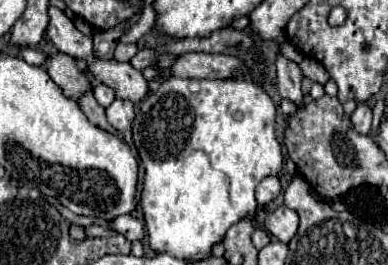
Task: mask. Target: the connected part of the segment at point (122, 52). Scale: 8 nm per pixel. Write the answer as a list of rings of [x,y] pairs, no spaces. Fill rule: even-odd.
[[[119,42],[117,48],[115,48],[115,58],[121,60],[121,62],[125,62],[125,58],[133,58],[137,52],[139,52],[137,44],[125,44],[125,42]]]

